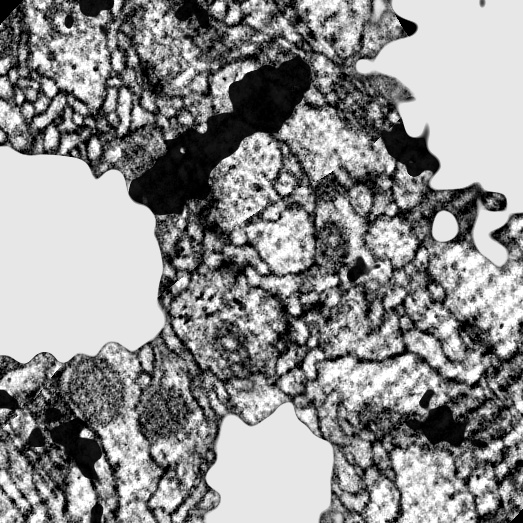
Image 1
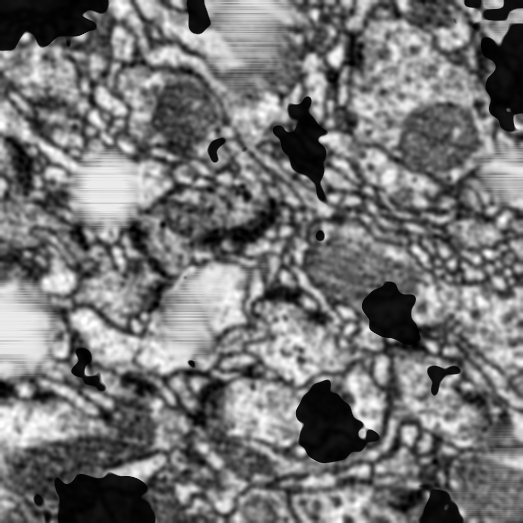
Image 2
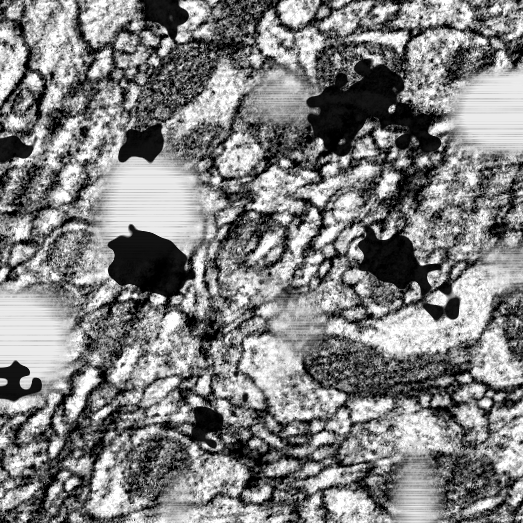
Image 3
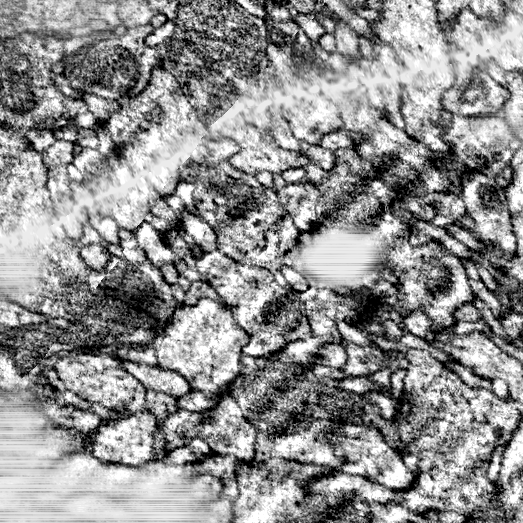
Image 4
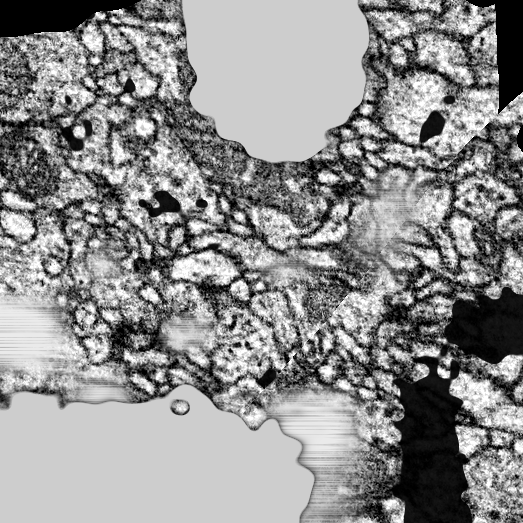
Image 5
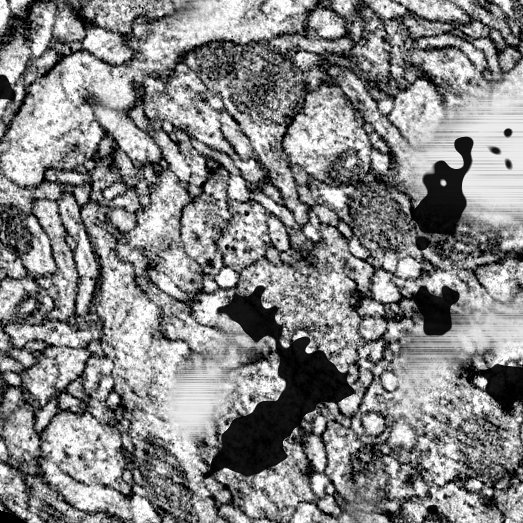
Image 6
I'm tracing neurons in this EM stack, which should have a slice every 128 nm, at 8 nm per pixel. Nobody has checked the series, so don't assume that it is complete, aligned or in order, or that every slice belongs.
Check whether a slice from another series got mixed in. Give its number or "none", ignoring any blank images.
none

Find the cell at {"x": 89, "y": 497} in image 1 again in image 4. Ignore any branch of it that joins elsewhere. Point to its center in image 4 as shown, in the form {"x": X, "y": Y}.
{"x": 135, "y": 12}

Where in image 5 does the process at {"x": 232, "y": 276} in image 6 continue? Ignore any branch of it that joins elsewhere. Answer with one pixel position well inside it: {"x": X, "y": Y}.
{"x": 240, "y": 289}

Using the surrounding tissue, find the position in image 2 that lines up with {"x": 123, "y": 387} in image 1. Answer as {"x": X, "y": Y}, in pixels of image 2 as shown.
{"x": 232, "y": 110}

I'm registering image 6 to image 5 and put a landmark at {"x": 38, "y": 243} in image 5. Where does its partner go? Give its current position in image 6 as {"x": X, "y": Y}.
{"x": 391, "y": 405}

